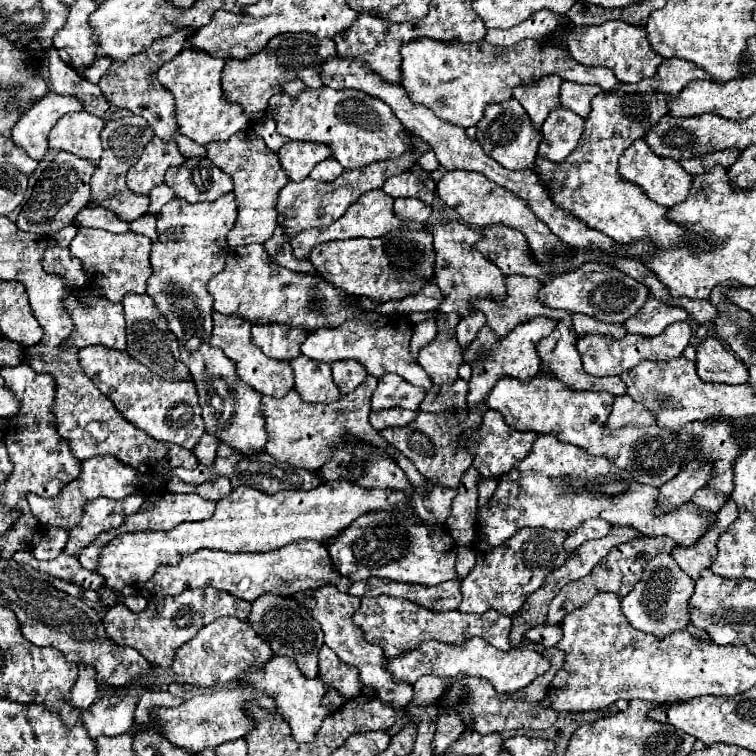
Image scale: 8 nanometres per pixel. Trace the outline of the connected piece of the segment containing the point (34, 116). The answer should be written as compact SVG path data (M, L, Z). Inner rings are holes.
M56 92L46 94L40 98L12 128L12 142L20 150L24 150L32 160L40 162L50 154L48 146L48 132L52 130L54 122L68 112L80 112L82 104L74 96L60 96Z

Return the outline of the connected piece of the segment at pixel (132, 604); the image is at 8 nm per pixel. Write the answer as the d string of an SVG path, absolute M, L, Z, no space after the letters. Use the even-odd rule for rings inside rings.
M120 596L120 602L124 602L132 612L142 612L146 608L146 604L148 604L144 596L128 596L128 598Z

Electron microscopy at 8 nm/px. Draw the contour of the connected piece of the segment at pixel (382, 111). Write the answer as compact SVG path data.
M322 86L318 90L308 88L296 98L286 93L276 94L268 102L266 116L276 120L278 132L290 140L328 144L332 156L348 170L378 160L398 158L410 146L404 126L400 126L400 120L392 114L390 106L360 90L332 90Z

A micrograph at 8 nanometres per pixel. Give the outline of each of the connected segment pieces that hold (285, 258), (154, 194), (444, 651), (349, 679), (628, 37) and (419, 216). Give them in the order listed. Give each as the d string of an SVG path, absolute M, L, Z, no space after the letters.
M276 226L274 236L264 244L264 248L266 248L272 262L276 262L276 264L280 264L280 266L284 266L288 270L294 270L294 272L316 274L312 262L302 262L302 260L294 258L290 238L284 238L284 230L280 230L280 226Z
M166 184L156 186L156 188L150 192L150 206L148 206L148 214L152 214L152 216L160 214L162 206L164 206L164 204L168 204L172 198L174 198L174 192L172 192Z
M482 638L466 640L460 646L428 640L418 650L410 650L396 658L384 656L384 662L388 662L388 672L392 674L392 678L406 684L414 684L420 676L426 676L426 674L440 676L440 678L456 678L464 674L464 676L482 676L496 688L496 692L504 692L504 694L510 694L528 686L534 678L542 676L550 668L548 660L544 660L536 650L512 648L508 652L502 652L490 646L488 642L484 642Z
M322 646L320 650L320 678L346 698L358 696L362 692L358 670L354 666L342 664L328 646Z
M610 20L600 26L574 26L562 36L558 44L566 48L568 54L580 64L610 68L620 82L640 82L644 78L652 78L664 60L648 44L646 30L642 26L632 26L618 20Z
M394 198L394 214L402 222L428 222L432 206L426 206L416 198Z

